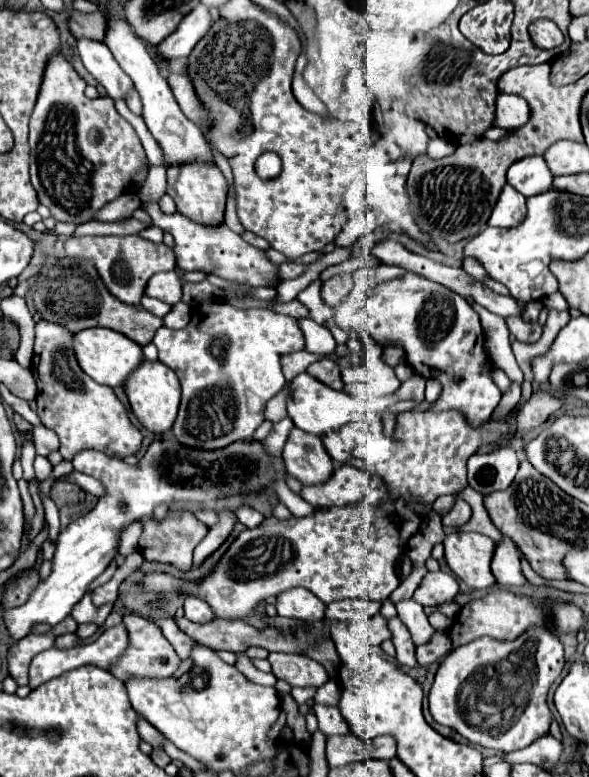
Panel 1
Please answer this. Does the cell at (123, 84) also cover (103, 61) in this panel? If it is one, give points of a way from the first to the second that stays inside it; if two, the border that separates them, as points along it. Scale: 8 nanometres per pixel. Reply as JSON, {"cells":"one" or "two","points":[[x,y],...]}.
{"cells":"one","points":[[123,81]]}

